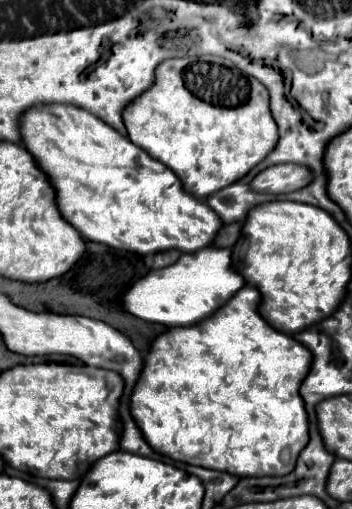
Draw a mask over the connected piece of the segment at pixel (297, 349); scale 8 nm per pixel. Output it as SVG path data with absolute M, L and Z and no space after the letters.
M245 286L229 300L229 304L223 304L205 322L187 326L187 328L171 328L169 332L155 338L151 352L145 358L141 380L137 382L131 396L131 414L137 426L141 428L145 440L155 452L177 462L185 462L185 464L193 464L193 466L201 466L209 470L219 470L219 472L229 472L241 478L243 476L285 476L285 472L293 472L293 464L297 462L301 448L305 448L305 444L309 442L307 412L305 412L305 402L301 400L301 394L299 394L299 384L309 374L309 364L313 364L313 354L309 354L309 348L303 348L303 344L297 342L293 336L271 328L257 310L259 302L261 302L261 294L257 292L257 288Z

